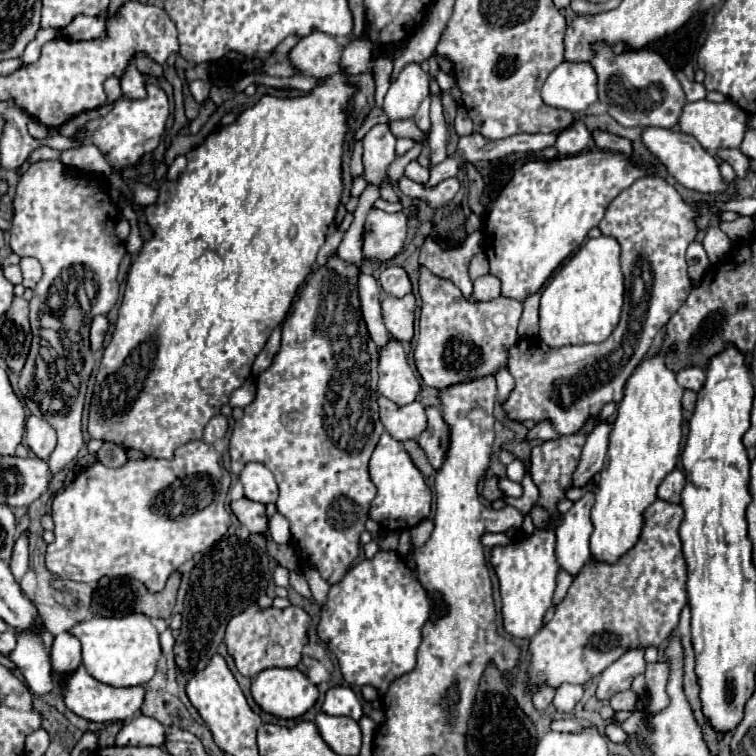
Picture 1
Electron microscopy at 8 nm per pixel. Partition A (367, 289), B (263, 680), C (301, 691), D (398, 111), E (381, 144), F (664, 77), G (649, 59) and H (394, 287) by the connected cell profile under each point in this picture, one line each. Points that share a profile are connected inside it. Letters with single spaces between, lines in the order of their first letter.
A
B C
D
E
F G
H

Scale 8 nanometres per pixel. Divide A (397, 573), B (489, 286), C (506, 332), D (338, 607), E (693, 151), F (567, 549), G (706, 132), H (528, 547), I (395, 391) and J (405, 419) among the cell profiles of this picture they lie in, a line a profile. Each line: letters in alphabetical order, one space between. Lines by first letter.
A D
B
C
E
F
G
H
I
J

